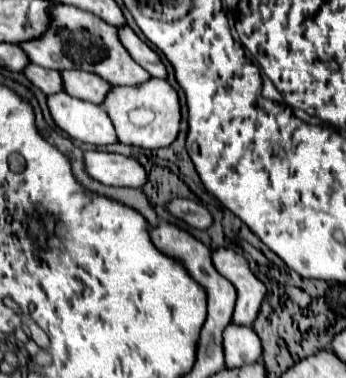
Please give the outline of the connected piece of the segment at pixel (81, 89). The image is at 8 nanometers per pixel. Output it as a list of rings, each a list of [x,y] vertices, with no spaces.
[[[62,70],[60,76],[62,76],[64,92],[70,94],[72,98],[102,104],[106,90],[110,90],[110,84],[106,80],[84,70]]]

